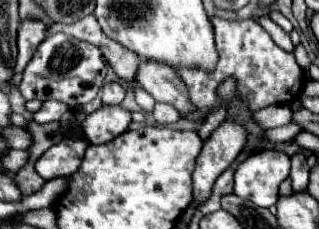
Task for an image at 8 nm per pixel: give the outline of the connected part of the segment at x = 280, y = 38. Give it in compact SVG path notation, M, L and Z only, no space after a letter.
M256 16L254 20L268 30L268 34L274 38L274 42L276 42L280 48L284 48L286 52L292 52L292 50L294 50L294 44L292 44L290 36L288 36L276 22L272 22L268 16Z

